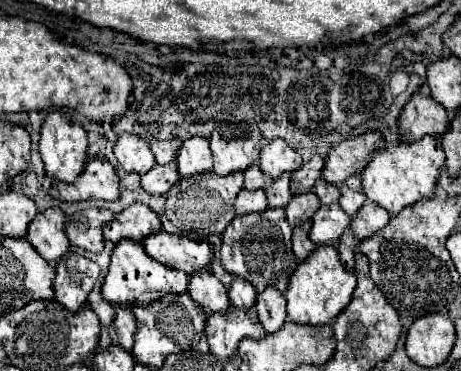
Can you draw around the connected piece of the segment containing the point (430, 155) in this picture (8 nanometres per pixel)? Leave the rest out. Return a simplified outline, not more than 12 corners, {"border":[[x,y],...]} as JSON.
{"border":[[436,138],[382,150],[362,172],[390,214],[434,198],[444,168]]}

